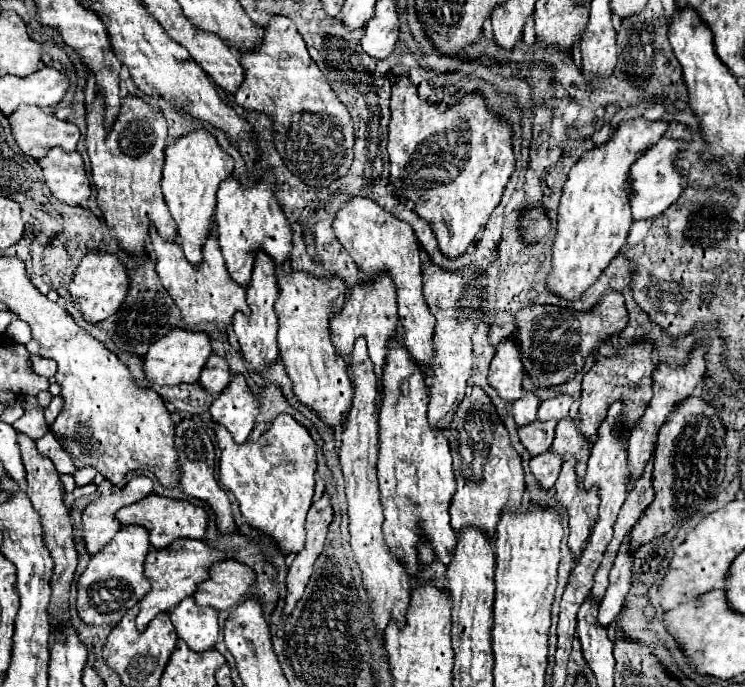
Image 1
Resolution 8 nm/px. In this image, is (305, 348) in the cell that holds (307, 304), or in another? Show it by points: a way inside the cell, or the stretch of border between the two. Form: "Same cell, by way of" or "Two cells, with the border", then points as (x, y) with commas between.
Same cell, by way of (302, 326)

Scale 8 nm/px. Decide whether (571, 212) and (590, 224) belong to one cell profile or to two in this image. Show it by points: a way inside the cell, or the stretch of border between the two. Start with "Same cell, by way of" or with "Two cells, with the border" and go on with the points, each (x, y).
Same cell, by way of (581, 219)

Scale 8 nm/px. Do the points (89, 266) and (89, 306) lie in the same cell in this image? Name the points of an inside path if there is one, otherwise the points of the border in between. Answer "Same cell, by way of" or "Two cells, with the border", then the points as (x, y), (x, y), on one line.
Same cell, by way of (82, 268), (95, 286)

